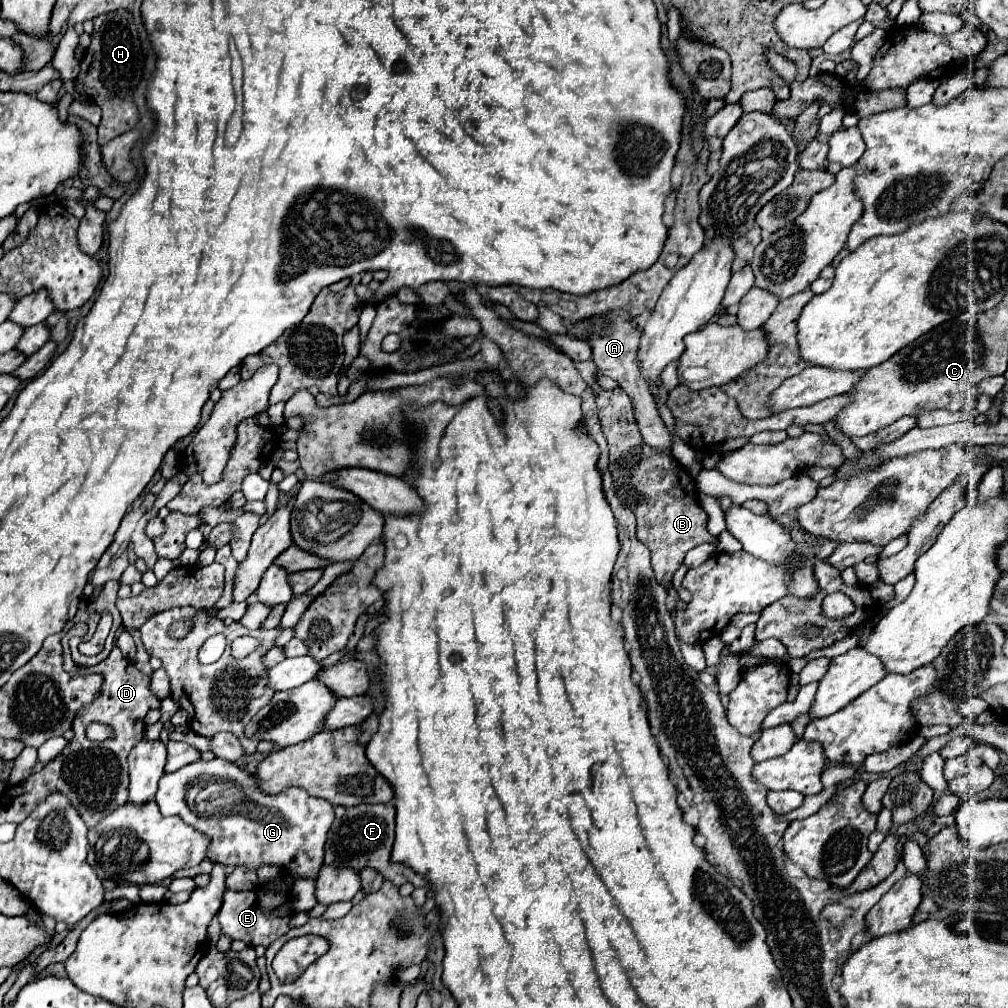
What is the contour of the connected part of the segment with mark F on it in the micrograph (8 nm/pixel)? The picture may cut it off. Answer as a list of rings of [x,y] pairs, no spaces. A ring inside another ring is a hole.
[[[359,804],[345,810],[343,818],[337,818],[329,830],[327,842],[325,842],[325,864],[335,868],[351,868],[359,872],[363,866],[373,868],[381,872],[383,880],[393,882],[395,886],[403,886],[405,882],[411,882],[415,888],[427,886],[425,878],[415,874],[411,868],[403,864],[395,864],[389,860],[391,846],[395,840],[395,808],[393,804]]]

